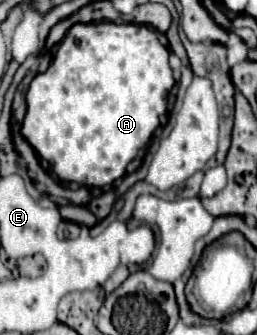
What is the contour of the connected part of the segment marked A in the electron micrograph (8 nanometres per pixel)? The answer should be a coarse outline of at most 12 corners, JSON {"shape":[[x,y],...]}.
{"shape":[[74,24],[22,136],[60,182],[108,186],[168,110],[142,24]]}

